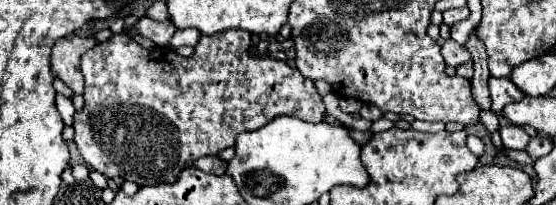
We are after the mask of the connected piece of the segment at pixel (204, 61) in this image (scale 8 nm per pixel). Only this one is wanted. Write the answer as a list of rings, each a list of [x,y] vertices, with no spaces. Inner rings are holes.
[[[221,31],[219,35],[209,35],[209,37],[201,37],[195,53],[191,57],[181,57],[175,51],[167,49],[167,47],[155,47],[155,51],[147,51],[143,49],[137,41],[133,41],[127,35],[113,35],[109,41],[95,45],[93,49],[89,49],[83,57],[81,57],[81,71],[85,77],[85,91],[83,91],[83,99],[85,99],[85,107],[81,111],[75,113],[75,145],[81,151],[85,163],[103,173],[105,177],[121,177],[125,181],[133,181],[139,187],[143,185],[159,185],[159,183],[175,183],[175,179],[179,177],[179,173],[193,165],[195,159],[205,157],[205,155],[219,155],[223,149],[233,147],[235,145],[235,137],[243,131],[255,131],[263,125],[267,125],[271,119],[279,117],[279,115],[291,115],[297,117],[301,121],[307,123],[319,123],[325,115],[325,105],[321,95],[315,89],[315,83],[307,77],[303,77],[295,67],[287,65],[285,61],[279,59],[269,59],[269,57],[253,57],[249,55],[249,47],[251,47],[251,35],[247,31]]]

